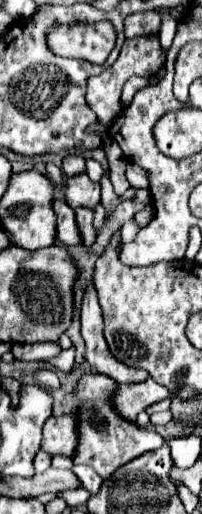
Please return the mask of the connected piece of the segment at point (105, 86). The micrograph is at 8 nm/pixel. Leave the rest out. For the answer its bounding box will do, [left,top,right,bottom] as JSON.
[87,35,167,127]

